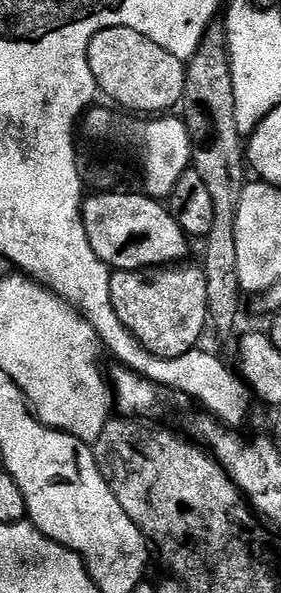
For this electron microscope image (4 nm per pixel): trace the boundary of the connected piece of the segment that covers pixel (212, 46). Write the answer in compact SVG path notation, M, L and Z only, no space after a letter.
M209 27L196 54L189 59L184 73L182 121L194 145L192 168L196 170L213 201L213 228L204 239L206 252L202 269L206 276L209 321L222 336L230 335L238 320L242 291L238 280L238 256L234 239L238 203L248 178L244 140L234 116L234 86L227 35L223 27Z

